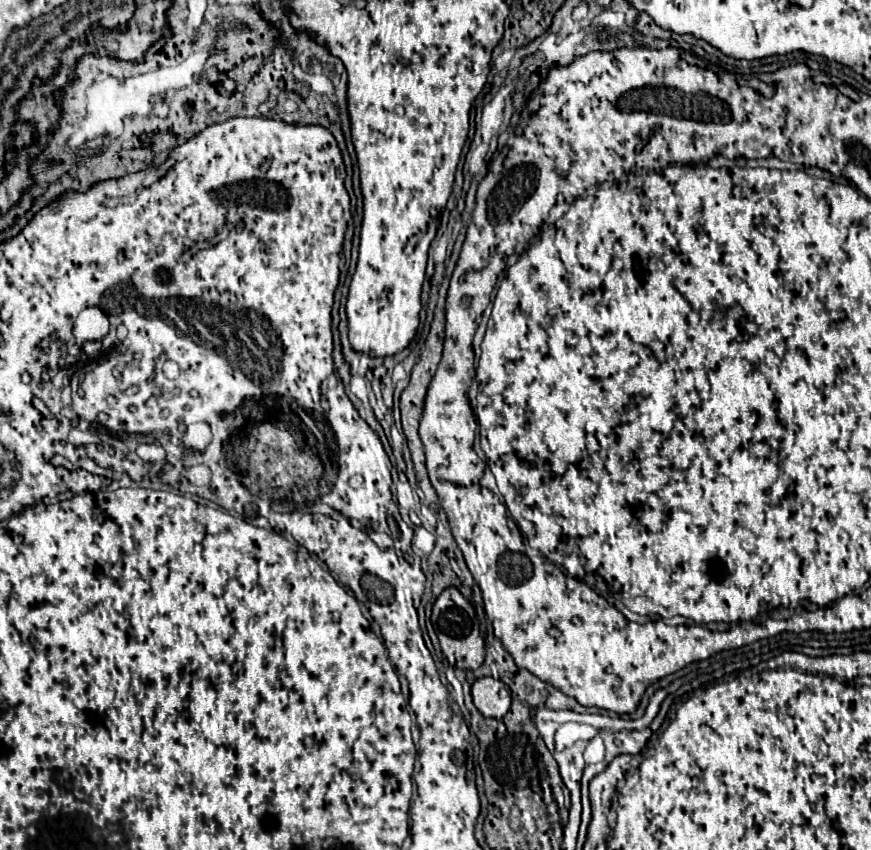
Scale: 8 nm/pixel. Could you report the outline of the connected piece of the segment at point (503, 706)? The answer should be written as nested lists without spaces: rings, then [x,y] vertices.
[[[480,678],[472,684],[472,698],[474,706],[486,716],[502,720],[504,714],[510,710],[510,690],[504,692],[504,682],[494,678]]]

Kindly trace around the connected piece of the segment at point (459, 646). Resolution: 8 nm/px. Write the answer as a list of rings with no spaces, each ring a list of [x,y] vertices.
[[[446,588],[434,602],[434,624],[442,652],[454,668],[478,670],[484,662],[484,638],[478,630],[478,618],[470,600],[466,600],[456,588]]]

